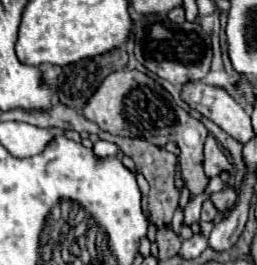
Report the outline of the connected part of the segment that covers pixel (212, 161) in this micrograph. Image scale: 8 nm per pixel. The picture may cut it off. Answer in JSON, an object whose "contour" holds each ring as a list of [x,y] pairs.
{"contour":[[[211,135],[205,141],[203,153],[205,158],[204,166],[208,168],[208,178],[210,179],[223,171],[227,171],[230,174],[229,180],[232,180],[233,185],[235,179],[234,168]]]}

